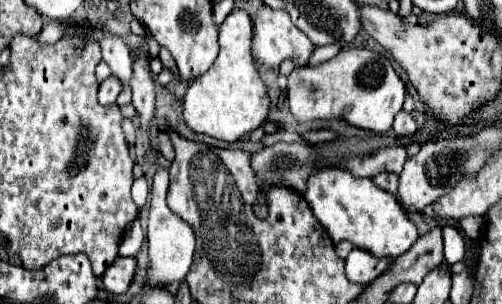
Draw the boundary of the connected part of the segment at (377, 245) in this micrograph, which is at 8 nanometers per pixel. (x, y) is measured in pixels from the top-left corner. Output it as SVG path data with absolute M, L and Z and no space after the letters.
M328 165L308 177L304 199L314 209L316 219L330 233L332 241L350 241L358 249L366 249L378 257L398 257L406 253L418 239L418 229L392 193L380 189L372 179L354 177L348 169Z

